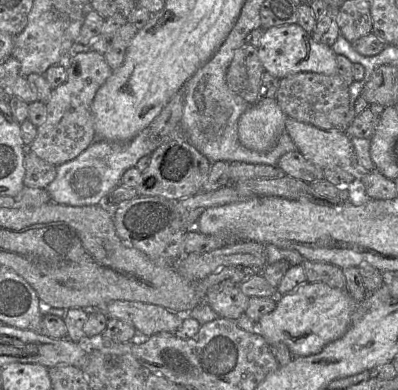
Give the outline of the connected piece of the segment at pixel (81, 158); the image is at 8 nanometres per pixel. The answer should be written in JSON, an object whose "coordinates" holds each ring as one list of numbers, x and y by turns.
{"coordinates":[[150,126,127,142,95,140,76,158,57,167,55,179,46,187,52,202,69,206,89,206,107,200,111,191,120,184,122,175,135,167,138,160,162,145,164,139,151,132]]}

